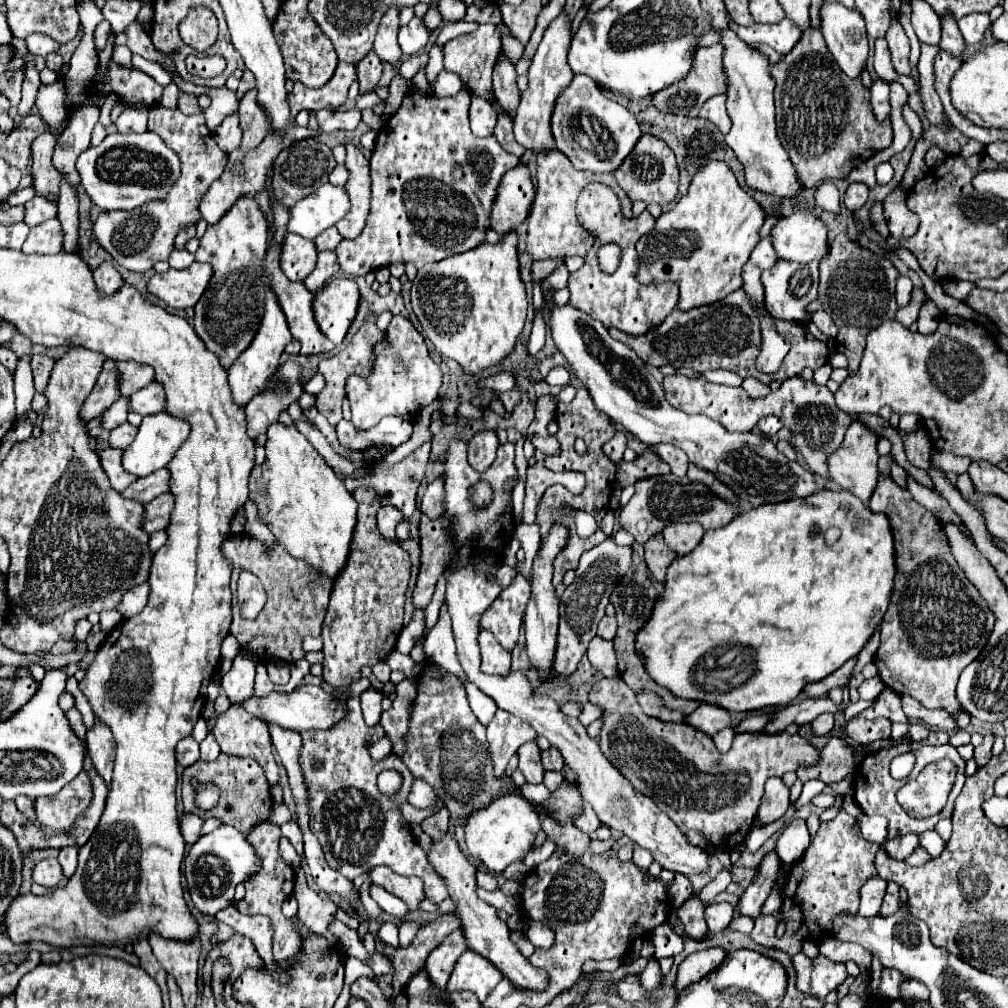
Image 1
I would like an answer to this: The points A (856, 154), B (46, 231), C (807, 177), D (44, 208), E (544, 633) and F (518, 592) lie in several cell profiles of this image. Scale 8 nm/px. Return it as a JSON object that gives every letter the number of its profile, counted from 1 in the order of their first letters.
{"A":1,"B":2,"C":1,"D":3,"E":4,"F":5}

